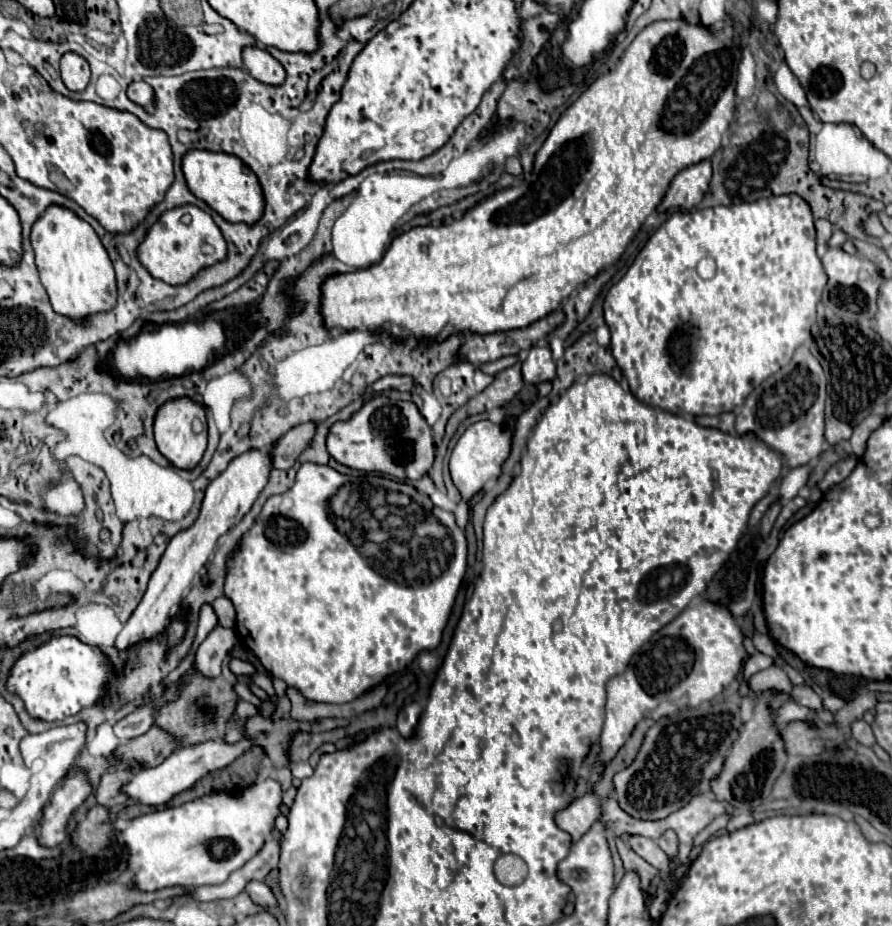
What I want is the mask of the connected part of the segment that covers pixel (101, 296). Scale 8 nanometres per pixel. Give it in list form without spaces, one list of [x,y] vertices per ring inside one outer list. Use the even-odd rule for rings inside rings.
[[[49,207],[33,225],[31,243],[41,283],[55,313],[73,321],[87,321],[91,315],[111,311],[117,305],[117,285],[113,263],[89,223],[69,209]]]

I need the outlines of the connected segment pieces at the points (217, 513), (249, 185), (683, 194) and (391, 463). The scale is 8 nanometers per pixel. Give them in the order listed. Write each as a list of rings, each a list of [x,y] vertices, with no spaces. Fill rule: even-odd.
[[[249,449],[249,451],[241,453],[239,457],[235,457],[229,463],[229,467],[209,483],[197,521],[193,523],[191,529],[179,531],[169,541],[157,569],[153,571],[153,575],[149,579],[149,587],[147,587],[139,607],[133,611],[133,615],[125,623],[123,631],[117,635],[115,647],[119,651],[139,647],[141,643],[151,641],[165,631],[165,627],[171,619],[171,607],[179,607],[183,595],[187,593],[187,589],[191,587],[195,577],[201,573],[205,563],[213,557],[219,537],[223,533],[227,533],[229,527],[235,527],[243,519],[243,515],[251,509],[257,495],[267,485],[271,469],[273,469],[273,449],[267,449],[267,451]]]
[[[191,149],[183,157],[183,173],[187,179],[189,191],[197,199],[205,201],[225,221],[255,225],[263,217],[265,199],[263,199],[261,185],[255,173],[247,165],[243,165],[239,157],[227,155],[227,153],[209,153],[209,151]]]
[[[701,161],[697,165],[683,169],[671,181],[671,187],[663,197],[661,205],[657,207],[657,211],[665,213],[673,207],[679,211],[691,211],[701,203],[709,187],[709,181],[711,181],[711,161]]]
[[[373,397],[349,421],[335,423],[327,437],[327,451],[331,457],[357,471],[375,471],[397,481],[413,481],[427,475],[435,459],[435,443],[431,427],[425,423],[413,403],[391,401],[387,397]]]

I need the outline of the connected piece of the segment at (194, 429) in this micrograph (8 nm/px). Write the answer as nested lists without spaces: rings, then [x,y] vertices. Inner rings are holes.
[[[191,399],[167,401],[155,417],[155,441],[161,451],[169,459],[169,463],[177,469],[193,469],[203,459],[207,449],[207,419],[203,407],[195,405]]]

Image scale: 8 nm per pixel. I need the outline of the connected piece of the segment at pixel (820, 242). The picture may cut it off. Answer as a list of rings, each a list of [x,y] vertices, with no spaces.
[[[815,221],[815,229],[817,229],[817,253],[819,257],[823,255],[823,245],[827,243],[827,239],[833,233],[833,227],[829,225],[829,221]]]

